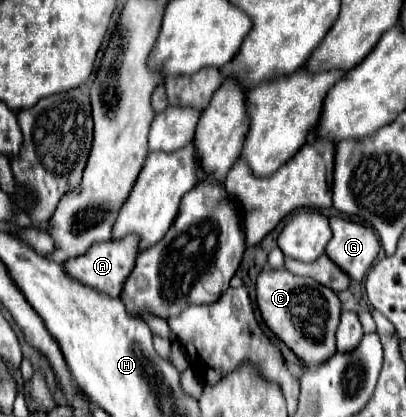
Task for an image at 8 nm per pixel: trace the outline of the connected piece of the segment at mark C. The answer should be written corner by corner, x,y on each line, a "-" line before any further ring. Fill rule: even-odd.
263,270
257,276
257,306
271,332
283,340
307,366
323,364
335,354
335,330
341,318
337,294
313,278
295,276
289,270

